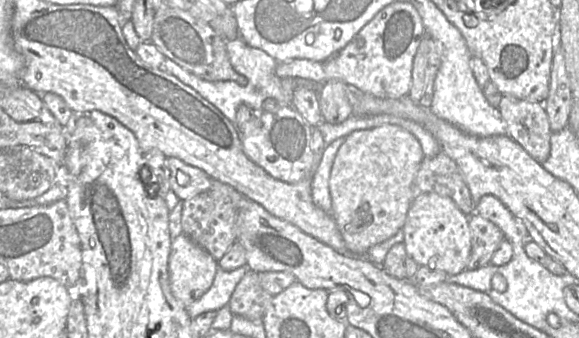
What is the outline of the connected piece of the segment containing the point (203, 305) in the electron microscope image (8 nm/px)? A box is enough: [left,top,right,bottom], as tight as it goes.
[186,265,248,319]

